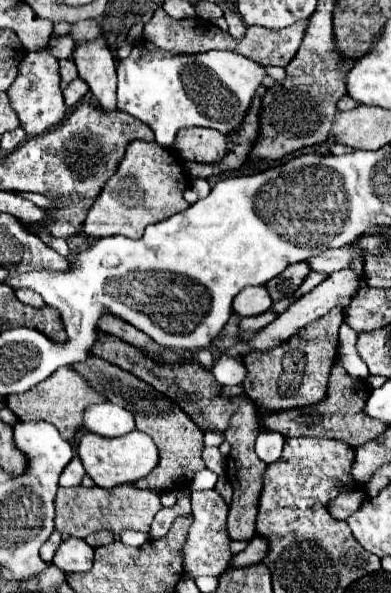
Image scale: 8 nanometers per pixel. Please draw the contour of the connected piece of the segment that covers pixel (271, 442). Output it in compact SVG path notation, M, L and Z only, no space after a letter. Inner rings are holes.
M260 432L256 438L256 454L262 462L272 464L280 458L284 448L284 436L276 432Z

